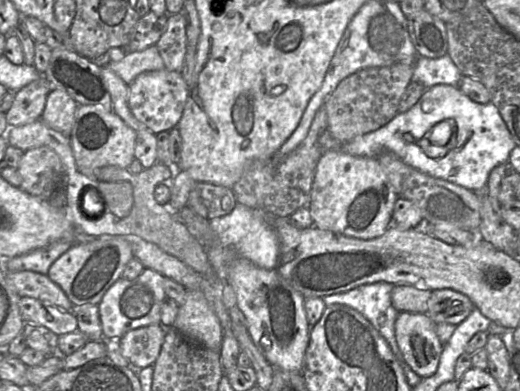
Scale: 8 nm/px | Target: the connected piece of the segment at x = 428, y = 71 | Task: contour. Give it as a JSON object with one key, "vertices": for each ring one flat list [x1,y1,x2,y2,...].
{"vertices":[[448,53,440,58,418,56,411,82,418,82,426,89,438,84,458,86,462,76]]}

